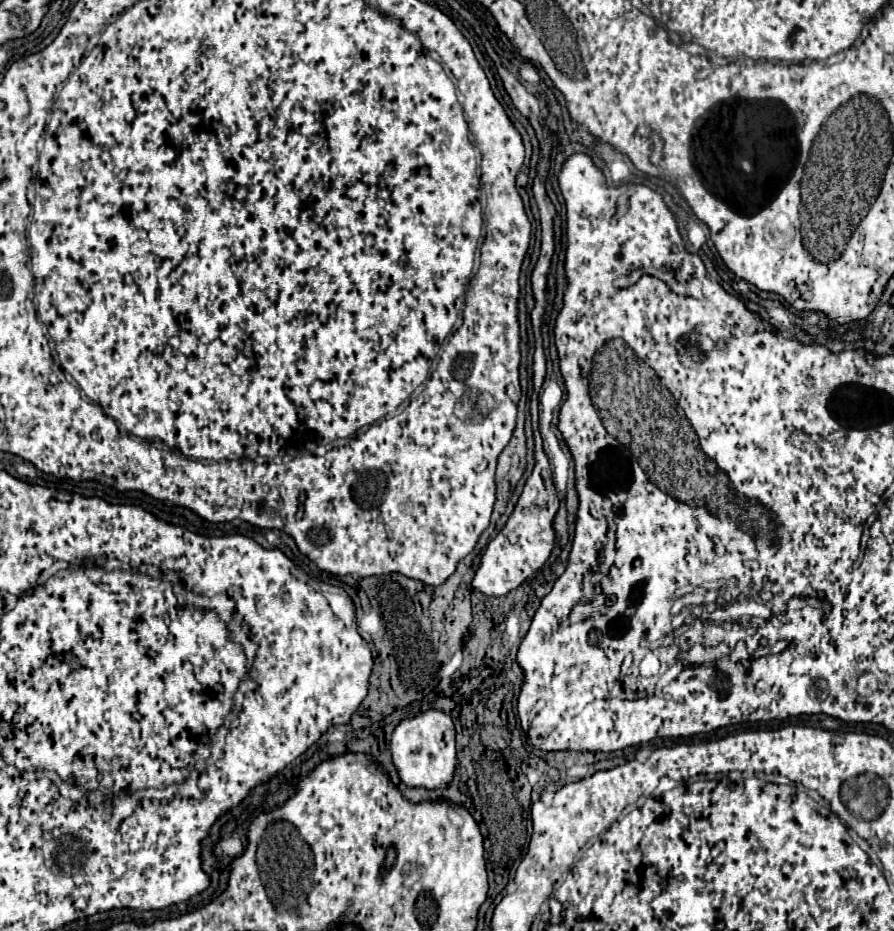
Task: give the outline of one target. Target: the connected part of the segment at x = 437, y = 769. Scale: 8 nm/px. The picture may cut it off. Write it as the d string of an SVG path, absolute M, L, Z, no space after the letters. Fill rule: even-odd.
M428 710L412 720L402 720L390 742L390 752L400 780L410 788L442 790L448 788L456 774L456 730L452 718L440 710Z

